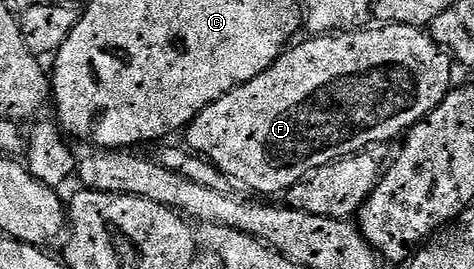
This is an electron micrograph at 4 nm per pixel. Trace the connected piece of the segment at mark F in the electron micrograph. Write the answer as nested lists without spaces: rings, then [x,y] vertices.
[[[416,24],[366,26],[336,34],[317,34],[309,39],[313,40],[294,43],[282,52],[259,78],[251,78],[251,82],[223,94],[223,98],[201,111],[187,129],[188,147],[196,155],[210,160],[238,185],[246,184],[251,191],[262,192],[265,198],[276,197],[276,192],[288,192],[295,182],[315,170],[344,156],[356,156],[373,146],[369,144],[385,144],[397,135],[400,137],[434,112],[454,83],[449,53]]]

